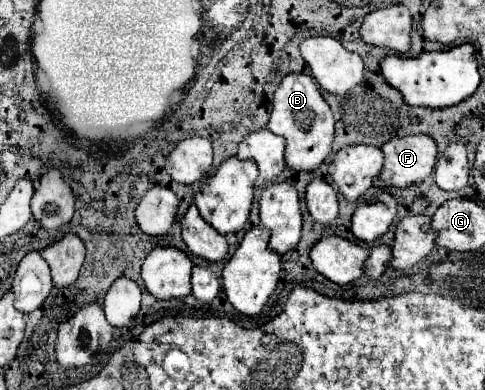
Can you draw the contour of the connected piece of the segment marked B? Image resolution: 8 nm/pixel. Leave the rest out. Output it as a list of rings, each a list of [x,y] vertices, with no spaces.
[[[290,73],[280,81],[272,99],[268,129],[286,139],[284,157],[292,171],[314,171],[328,157],[334,137],[334,117],[310,75]]]

